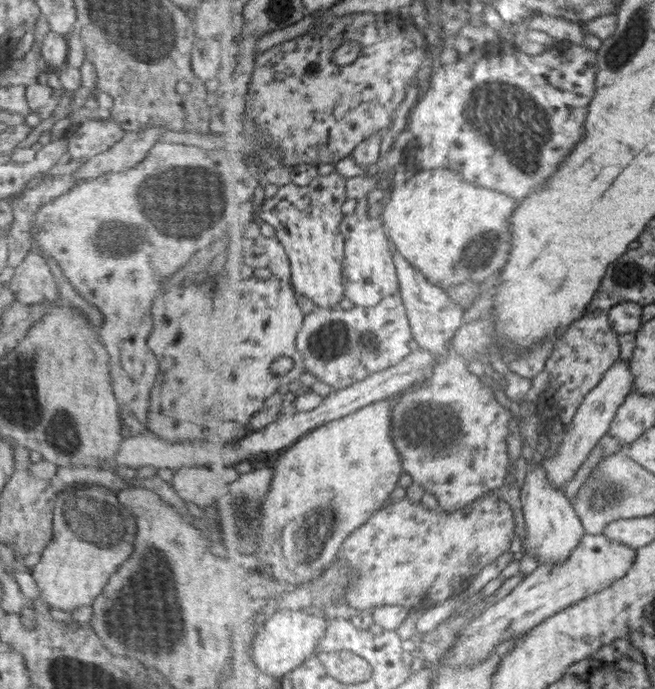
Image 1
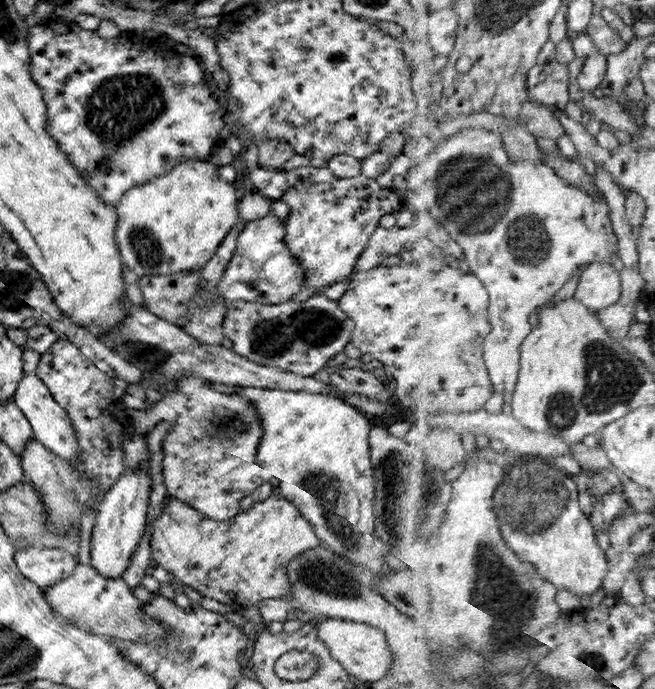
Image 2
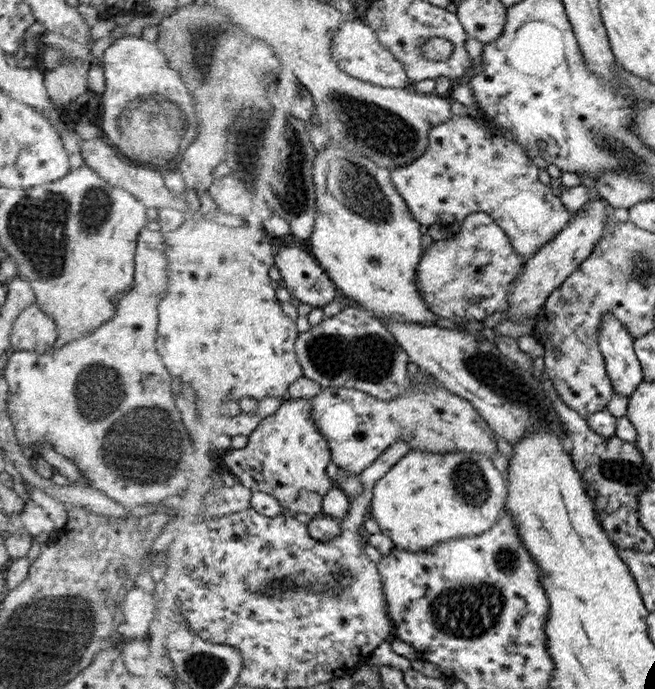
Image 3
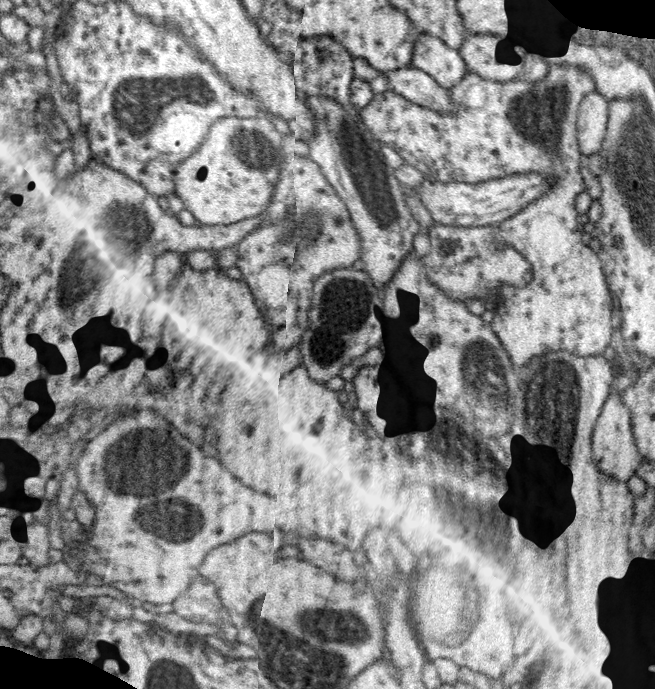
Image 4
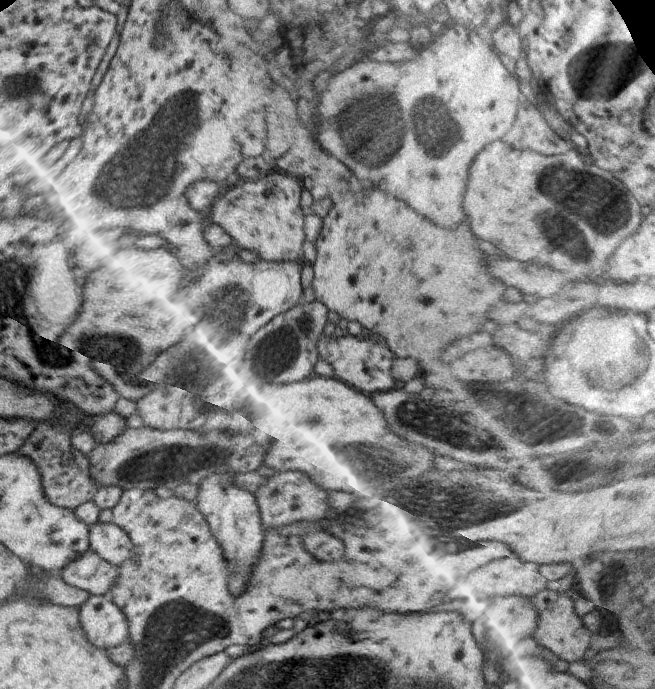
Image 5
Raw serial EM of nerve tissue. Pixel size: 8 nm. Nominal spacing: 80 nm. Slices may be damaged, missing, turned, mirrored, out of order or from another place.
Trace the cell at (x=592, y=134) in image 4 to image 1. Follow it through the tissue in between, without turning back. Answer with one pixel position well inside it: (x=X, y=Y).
(x=636, y=532)

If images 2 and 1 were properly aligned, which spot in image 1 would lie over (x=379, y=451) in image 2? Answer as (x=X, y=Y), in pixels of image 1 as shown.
(x=266, y=484)

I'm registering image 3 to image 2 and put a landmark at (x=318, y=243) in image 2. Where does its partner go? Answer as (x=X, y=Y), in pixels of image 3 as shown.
(x=304, y=437)

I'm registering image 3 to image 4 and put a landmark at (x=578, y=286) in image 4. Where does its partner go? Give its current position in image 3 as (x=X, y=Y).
(x=496, y=168)

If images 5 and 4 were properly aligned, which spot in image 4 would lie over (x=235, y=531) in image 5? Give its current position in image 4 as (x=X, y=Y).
(x=468, y=203)

